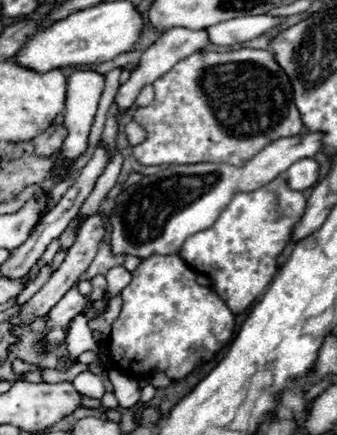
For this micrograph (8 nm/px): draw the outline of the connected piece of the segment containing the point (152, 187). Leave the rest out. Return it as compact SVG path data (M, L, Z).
M302 133L272 141L244 167L232 167L224 163L170 165L154 175L148 175L140 183L122 191L116 199L116 209L108 219L112 225L112 253L136 255L140 259L156 253L178 253L190 235L208 229L218 219L236 191L254 191L276 179L292 163L314 157L320 149L320 133Z

